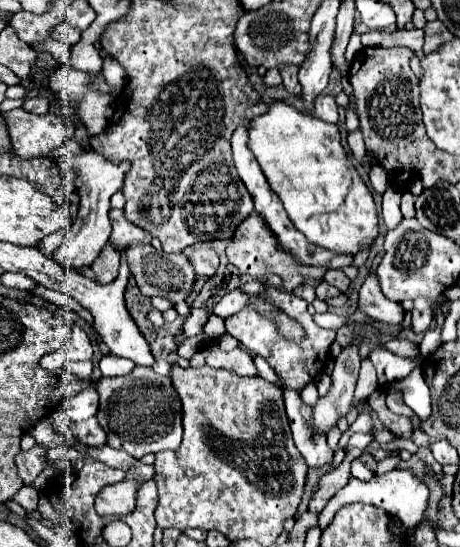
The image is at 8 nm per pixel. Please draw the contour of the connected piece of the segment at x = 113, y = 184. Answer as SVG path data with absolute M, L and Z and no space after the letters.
M84 150L82 154L76 154L70 158L70 168L76 174L74 186L80 196L80 210L78 210L78 218L74 220L70 232L66 234L64 242L56 248L52 258L56 262L60 262L68 272L82 272L84 268L92 266L92 262L100 256L102 248L106 246L106 242L110 238L110 228L112 228L110 218L108 218L110 198L112 198L112 194L116 194L122 188L124 176L130 169L130 162L112 164L98 152Z

